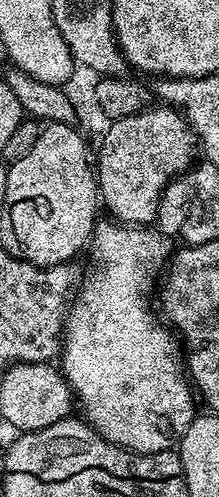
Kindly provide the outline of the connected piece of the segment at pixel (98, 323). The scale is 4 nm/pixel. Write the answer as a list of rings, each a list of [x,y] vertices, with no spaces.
[[[112,218],[98,219],[93,226],[91,241],[93,269],[84,273],[65,318],[59,371],[73,389],[79,408],[85,411],[85,423],[104,440],[118,444],[128,452],[170,451],[180,441],[187,426],[191,426],[195,415],[195,388],[187,375],[178,337],[162,323],[154,309],[154,313],[149,309],[149,300],[145,297],[145,292],[152,288],[154,291],[170,259],[168,243],[170,241],[156,227],[134,226]]]

